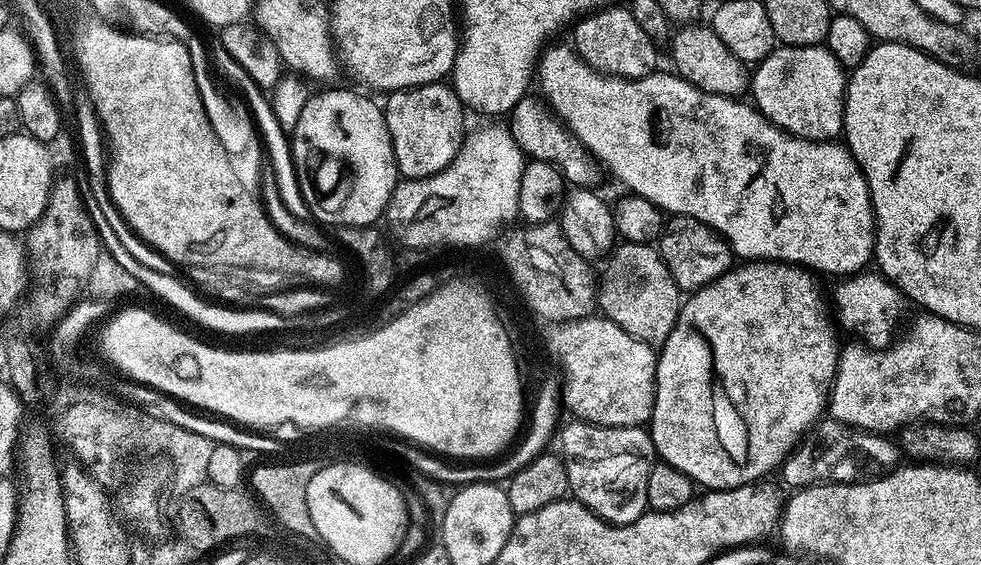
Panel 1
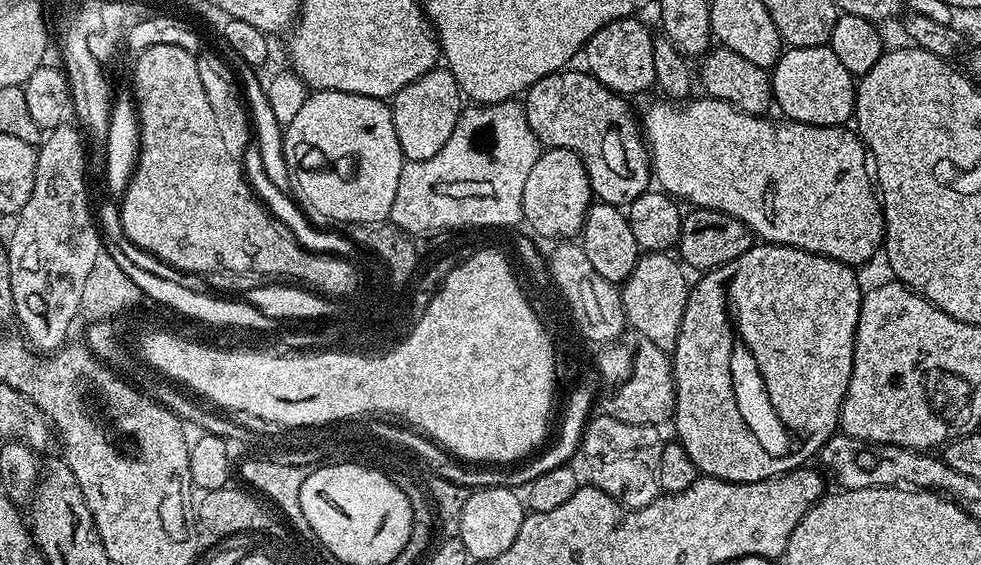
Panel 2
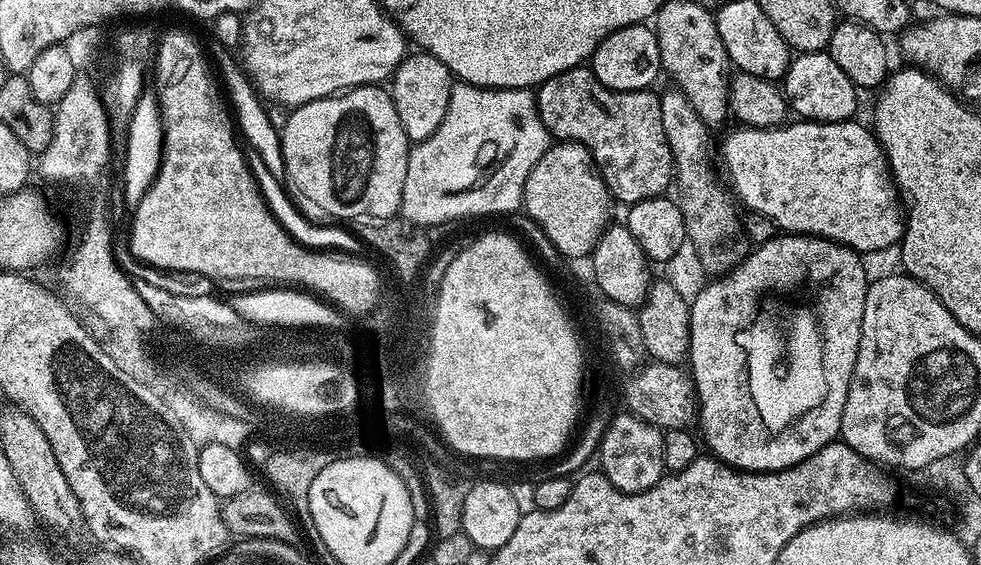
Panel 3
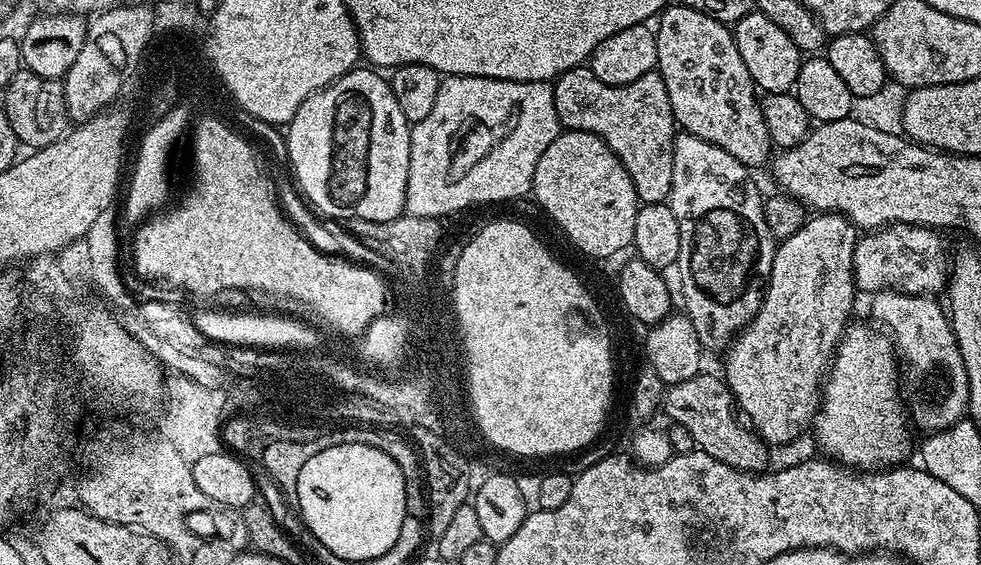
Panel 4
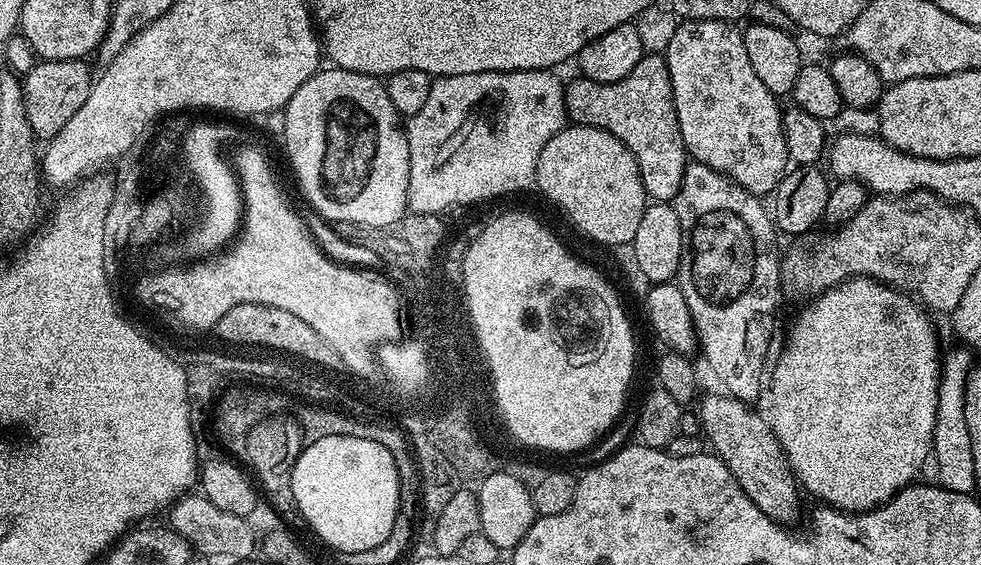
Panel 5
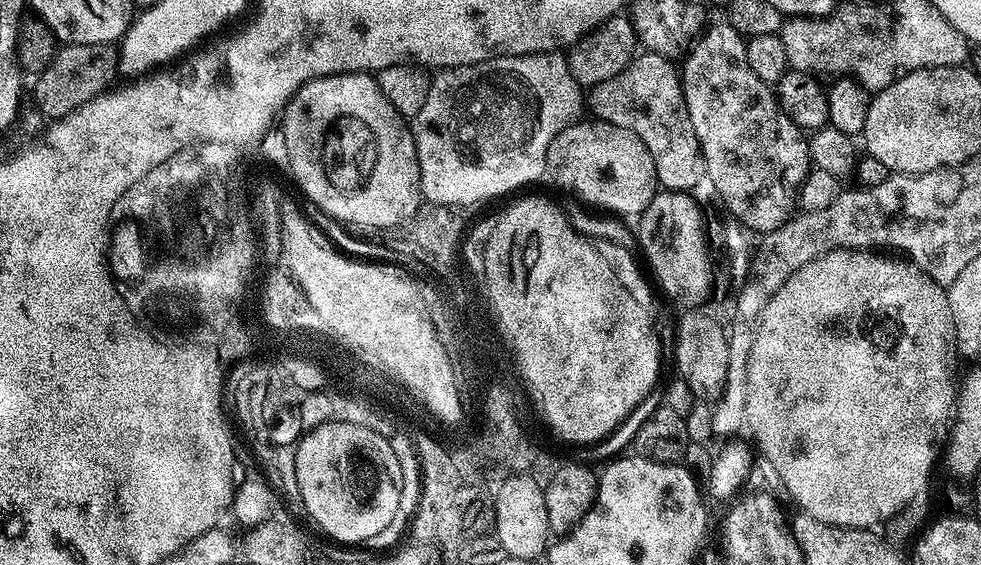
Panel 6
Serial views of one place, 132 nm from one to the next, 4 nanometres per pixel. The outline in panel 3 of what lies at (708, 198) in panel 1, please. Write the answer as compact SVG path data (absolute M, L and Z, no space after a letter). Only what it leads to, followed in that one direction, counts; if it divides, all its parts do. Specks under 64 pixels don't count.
M855 119L834 122L833 124L822 124L814 120L804 120L796 123L800 124L788 122L781 127L770 128L740 126L737 127L737 132L732 132L725 138L724 164L728 167L729 174L732 175L733 185L731 184L731 187L738 197L739 203L745 209L766 214L768 218L776 223L777 229L783 230L785 233L822 236L826 240L833 240L839 244L844 244L847 248L853 248L853 250L861 254L880 252L883 248L890 247L891 244L892 247L899 245L902 239L902 200L898 195L896 181L892 179L892 170L888 166L888 157L884 155L884 150L880 147L880 142L876 139L873 129L871 127L863 128L862 125L856 124Z

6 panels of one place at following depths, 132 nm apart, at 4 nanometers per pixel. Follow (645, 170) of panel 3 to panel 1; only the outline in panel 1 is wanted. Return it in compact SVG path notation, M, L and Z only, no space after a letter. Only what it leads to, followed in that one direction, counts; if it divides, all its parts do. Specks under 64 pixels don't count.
M532 94L524 95L511 110L510 131L514 142L525 157L553 164L563 174L569 185L578 188L589 187L588 160L590 161L590 153L588 149L560 123L559 119L535 95L533 96Z

